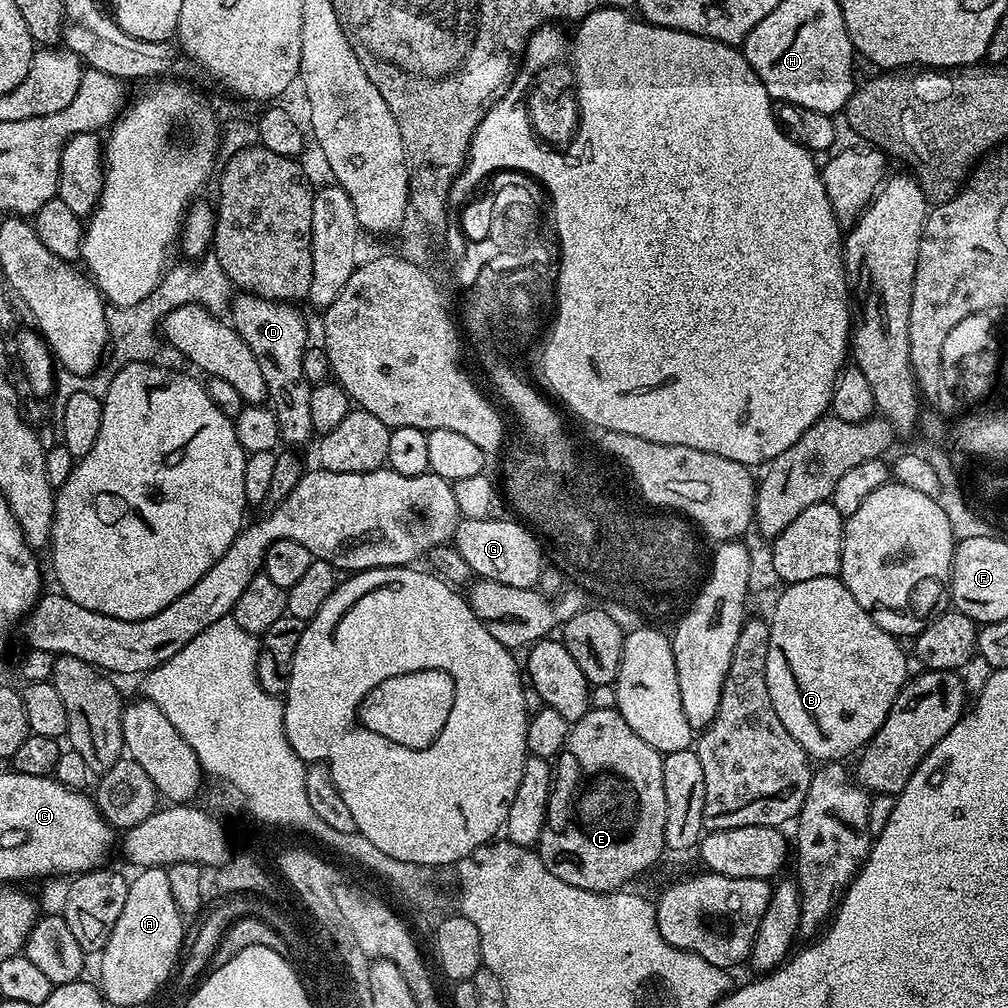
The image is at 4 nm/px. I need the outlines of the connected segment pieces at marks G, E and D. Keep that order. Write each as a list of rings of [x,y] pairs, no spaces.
[[[466,520],[456,525],[454,547],[479,579],[502,582],[506,586],[536,588],[546,567],[544,552],[527,523],[514,520]]]
[[[589,707],[588,713],[569,727],[564,752],[572,755],[577,769],[570,769],[568,777],[561,784],[559,781],[550,794],[548,817],[538,845],[540,860],[554,878],[562,878],[562,882],[570,886],[591,892],[623,889],[666,852],[666,790],[662,782],[664,756],[654,750],[654,746],[642,742],[615,708],[598,710],[594,707]]]
[[[240,294],[231,301],[230,323],[235,328],[246,346],[258,358],[258,366],[262,370],[262,378],[266,378],[268,387],[267,403],[272,412],[276,415],[278,430],[281,441],[288,444],[304,444],[314,436],[312,423],[310,422],[310,394],[314,387],[313,381],[306,380],[303,374],[303,354],[309,347],[308,328],[304,325],[304,320],[300,317],[299,307],[288,302],[278,300],[267,300],[264,296],[254,296],[251,294]]]

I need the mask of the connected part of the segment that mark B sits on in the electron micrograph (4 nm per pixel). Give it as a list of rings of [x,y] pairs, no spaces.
[[[835,576],[810,578],[810,582],[790,584],[783,590],[785,592],[777,598],[776,609],[773,610],[772,616],[770,615],[768,626],[770,642],[766,654],[766,686],[770,690],[770,702],[774,702],[774,710],[778,714],[778,718],[782,718],[782,726],[786,726],[786,730],[790,730],[790,734],[794,734],[794,738],[806,749],[809,757],[816,759],[817,756],[817,761],[820,762],[843,761],[845,759],[843,756],[848,756],[851,752],[859,753],[882,726],[882,722],[886,722],[886,714],[890,710],[894,698],[898,698],[898,694],[909,679],[908,660],[904,657],[903,650],[900,649],[901,641],[897,637],[891,636],[886,630],[879,628],[868,612],[862,610],[862,606],[858,606],[858,602],[854,602],[854,594],[850,594],[850,590],[846,590],[843,580]]]

